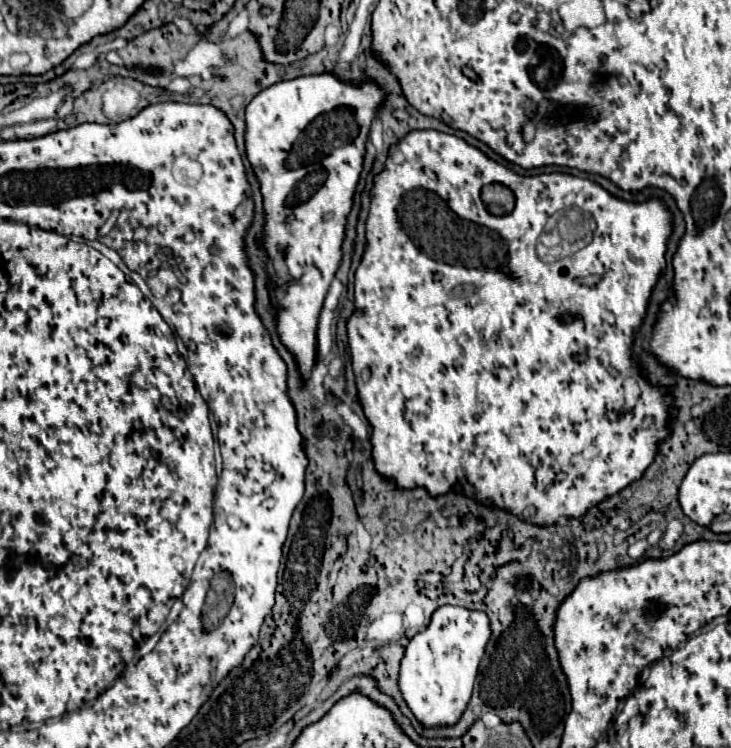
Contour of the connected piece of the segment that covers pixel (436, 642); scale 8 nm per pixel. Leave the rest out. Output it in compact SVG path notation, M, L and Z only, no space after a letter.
M442 606L434 612L428 628L418 632L406 646L400 670L400 690L424 726L442 726L458 722L472 696L472 680L490 638L490 626L484 612L460 606Z

